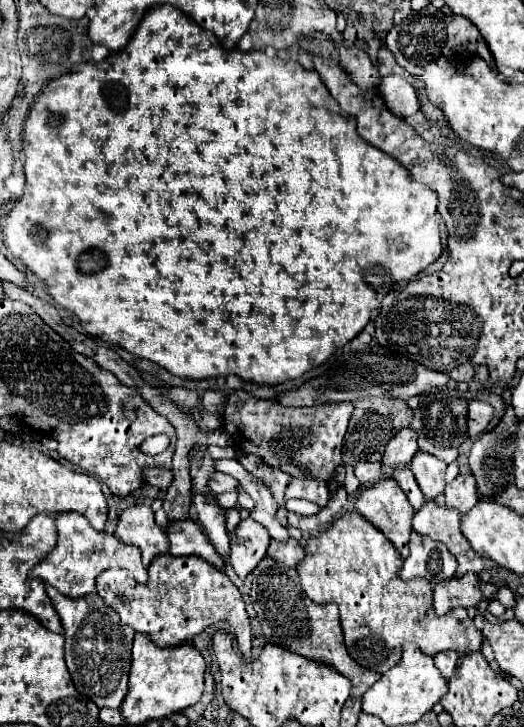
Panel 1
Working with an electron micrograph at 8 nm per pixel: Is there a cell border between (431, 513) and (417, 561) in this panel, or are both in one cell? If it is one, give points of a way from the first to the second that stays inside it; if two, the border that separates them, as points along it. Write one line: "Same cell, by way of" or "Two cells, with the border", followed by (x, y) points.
Two cells, with the border (414, 530), (421, 535), (426, 535), (435, 541), (443, 543), (447, 547), (455, 556), (457, 562), (455, 576)

